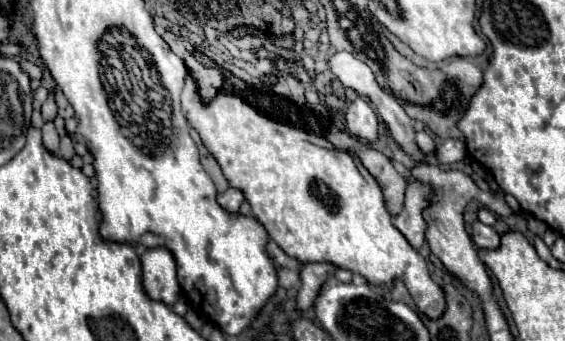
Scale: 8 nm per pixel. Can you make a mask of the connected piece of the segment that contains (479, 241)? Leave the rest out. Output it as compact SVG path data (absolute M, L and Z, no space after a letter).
M475 221L473 223L473 243L479 249L497 249L501 243L501 235L493 227L487 227L481 221Z

